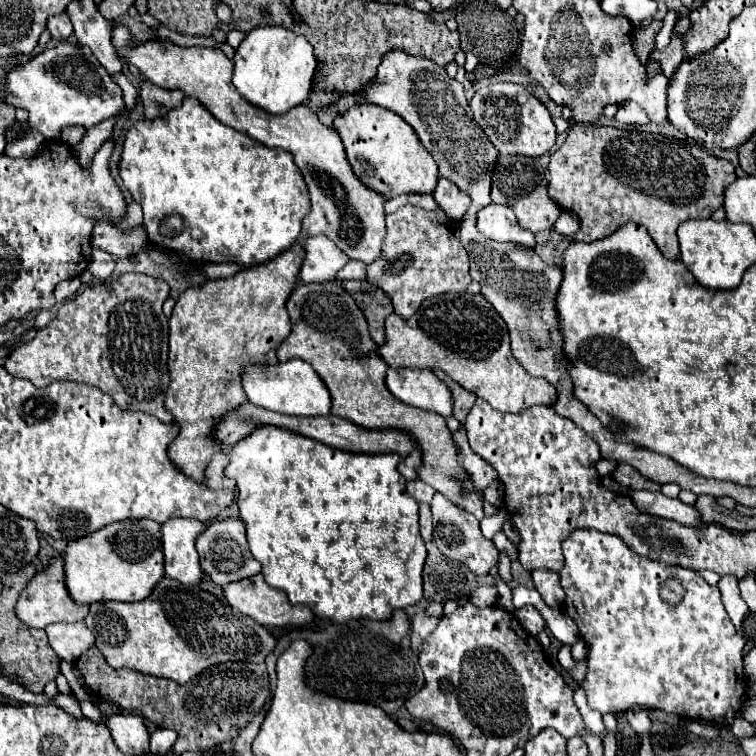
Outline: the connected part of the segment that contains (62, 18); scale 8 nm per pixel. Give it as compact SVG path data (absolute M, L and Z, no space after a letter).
M65 12L59 14L59 16L49 18L49 22L47 22L47 30L51 32L51 36L53 36L55 40L67 40L67 38L73 34L71 20L69 20L69 16L67 16Z

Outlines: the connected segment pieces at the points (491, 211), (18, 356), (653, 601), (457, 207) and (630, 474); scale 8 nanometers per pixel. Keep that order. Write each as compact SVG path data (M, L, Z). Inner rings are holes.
M489 204L487 208L481 208L477 214L477 226L479 230L497 242L511 242L521 246L535 246L535 236L529 230L523 230L509 206Z
M127 272L119 278L107 282L93 282L85 286L75 298L67 300L53 322L37 330L35 338L17 346L5 362L5 368L15 378L25 378L33 386L49 386L55 380L71 380L95 386L109 394L115 404L123 410L141 410L155 414L161 422L173 422L171 414L165 410L163 400L167 386L171 382L167 370L167 352L169 352L169 322L161 306L169 296L169 286L161 278L151 278L145 274Z
M573 530L571 536L563 540L563 556L565 564L559 570L559 580L565 590L563 608L589 644L589 668L581 686L587 692L591 708L601 714L615 714L633 706L645 706L727 726L741 716L741 708L747 700L747 676L743 672L745 638L731 624L719 588L709 586L693 570L639 558L617 534L603 534L599 530ZM669 576L679 578L685 586L683 602L677 606L669 606L659 598L659 588Z
M439 178L439 184L433 192L433 198L435 202L439 204L439 208L453 220L461 220L463 214L467 212L467 206L469 206L469 198L467 194L463 194L451 180L447 178Z
M623 462L617 464L617 468L611 472L611 476L613 476L615 482L619 482L627 488L639 488L639 490L659 490L661 488L657 482L651 482L649 478L643 478L639 474L639 470L635 470L633 466L623 464Z

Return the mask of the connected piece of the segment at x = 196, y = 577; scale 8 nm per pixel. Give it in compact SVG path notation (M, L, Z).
M171 518L161 526L165 576L179 580L185 586L199 586L203 582L203 568L195 550L195 540L203 530L203 522Z

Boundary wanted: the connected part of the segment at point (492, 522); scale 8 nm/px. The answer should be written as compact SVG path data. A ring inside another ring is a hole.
M505 510L497 512L495 516L485 516L485 518L481 520L481 532L483 532L483 536L491 540L491 538L501 530L505 518L507 518L507 512L505 512Z

